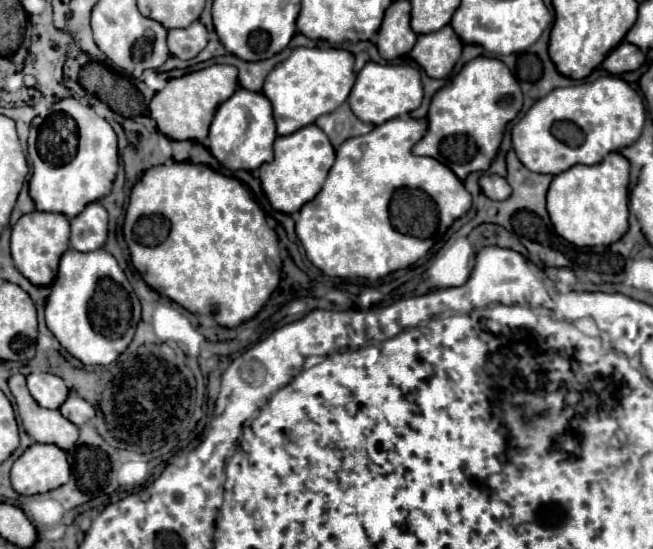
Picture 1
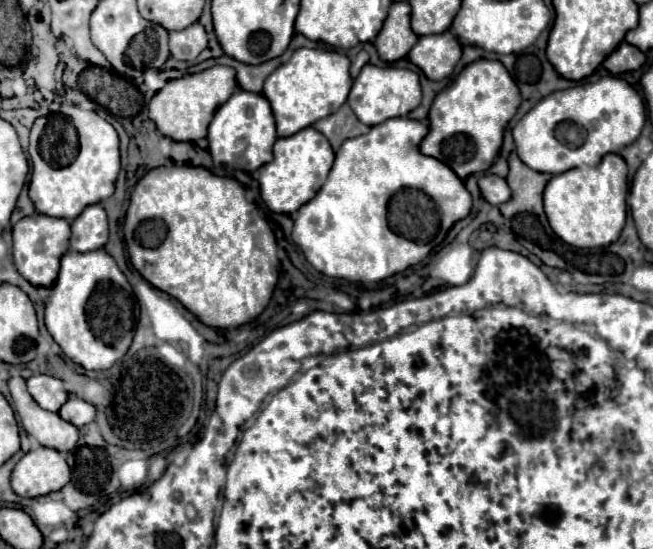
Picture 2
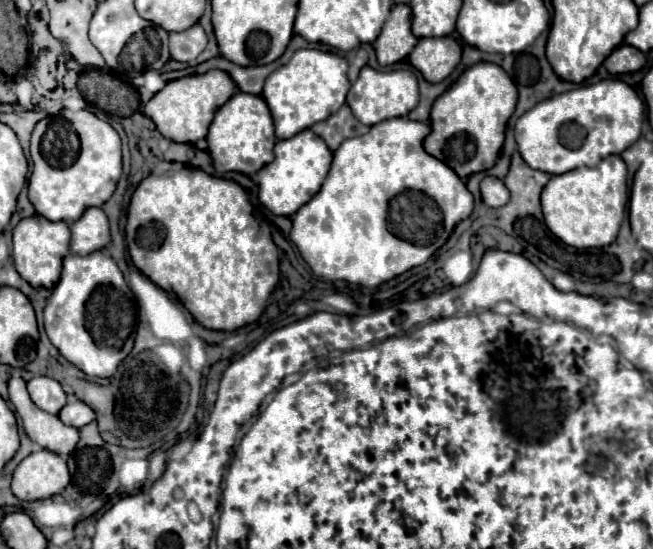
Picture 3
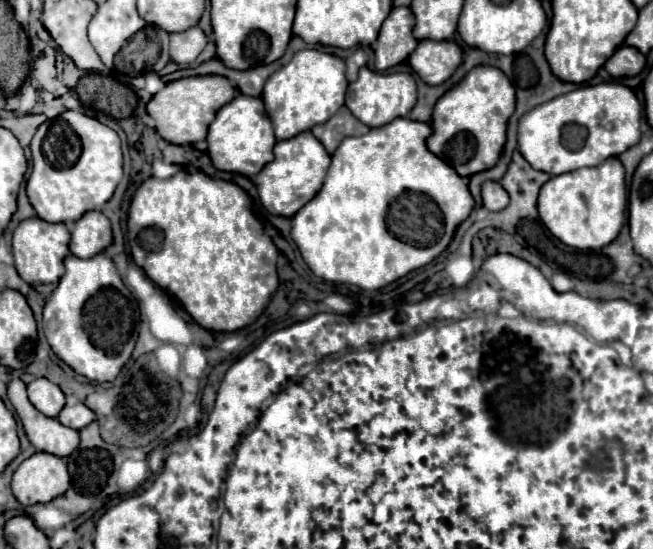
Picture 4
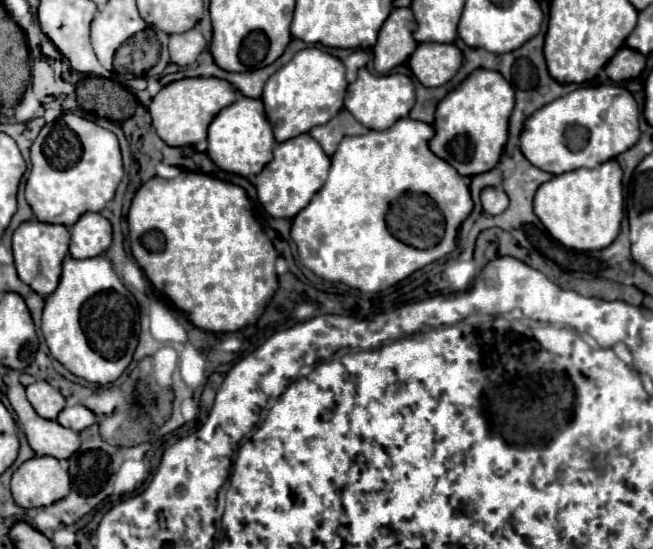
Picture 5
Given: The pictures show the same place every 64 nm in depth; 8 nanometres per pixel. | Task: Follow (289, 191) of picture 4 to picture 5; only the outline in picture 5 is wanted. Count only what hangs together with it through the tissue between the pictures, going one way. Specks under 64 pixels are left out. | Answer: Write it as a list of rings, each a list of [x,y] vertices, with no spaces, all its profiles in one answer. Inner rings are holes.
[[[300,134],[292,140],[280,142],[274,148],[274,158],[256,176],[254,186],[258,190],[258,200],[264,210],[274,218],[294,218],[322,188],[330,168],[330,158],[324,154],[320,144],[312,140],[310,134]]]

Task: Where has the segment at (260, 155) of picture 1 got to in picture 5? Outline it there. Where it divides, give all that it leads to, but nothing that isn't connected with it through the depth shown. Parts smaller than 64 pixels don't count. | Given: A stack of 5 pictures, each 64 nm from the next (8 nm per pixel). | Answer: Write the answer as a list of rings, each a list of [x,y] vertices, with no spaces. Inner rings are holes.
[[[238,96],[228,108],[220,110],[208,128],[208,150],[206,154],[212,162],[232,174],[240,174],[244,178],[256,176],[268,160],[272,160],[272,148],[276,140],[272,134],[272,126],[264,114],[262,100],[252,100],[246,96]]]

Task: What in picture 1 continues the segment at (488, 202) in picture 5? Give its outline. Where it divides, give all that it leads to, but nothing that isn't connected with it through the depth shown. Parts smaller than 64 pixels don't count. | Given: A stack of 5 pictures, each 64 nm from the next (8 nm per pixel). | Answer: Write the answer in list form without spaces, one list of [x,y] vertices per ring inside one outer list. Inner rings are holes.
[[[484,174],[480,178],[480,188],[492,200],[506,200],[512,192],[512,188],[508,188],[506,178],[502,178],[498,174]]]

